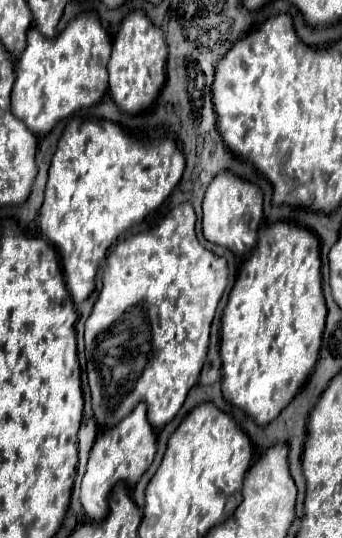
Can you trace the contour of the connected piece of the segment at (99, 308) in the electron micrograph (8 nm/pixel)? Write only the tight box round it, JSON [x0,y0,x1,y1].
[85,203,227,429]

